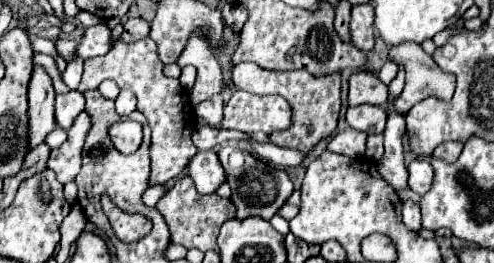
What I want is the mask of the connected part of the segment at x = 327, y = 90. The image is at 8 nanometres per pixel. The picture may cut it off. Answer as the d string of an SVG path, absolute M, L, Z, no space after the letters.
M243 62L233 68L233 82L239 90L253 92L253 94L279 94L283 96L291 110L291 126L285 130L271 132L267 138L283 148L299 150L301 154L309 154L315 144L329 138L337 128L337 118L341 110L341 76L339 73L315 77L306 70L289 70L289 72L277 72L261 68L253 62Z

